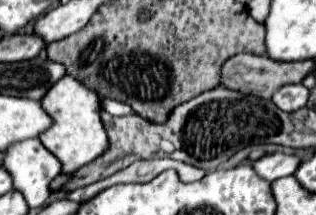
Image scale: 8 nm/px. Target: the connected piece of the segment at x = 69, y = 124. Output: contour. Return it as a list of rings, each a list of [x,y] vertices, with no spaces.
[[[62,76],[40,100],[44,112],[52,118],[52,126],[40,134],[40,142],[60,160],[62,174],[72,174],[84,164],[90,164],[108,148],[108,136],[100,122],[100,96],[84,88],[72,76]]]

